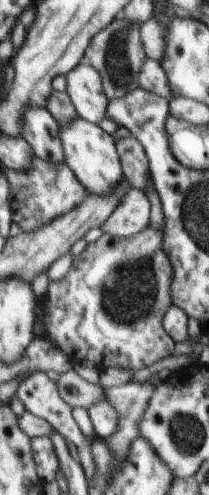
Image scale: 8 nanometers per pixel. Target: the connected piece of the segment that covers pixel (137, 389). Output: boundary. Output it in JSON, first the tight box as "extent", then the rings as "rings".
{"extent":[101,380,155,462],"rings":[[[149,380],[101,387],[105,399],[116,409],[118,417],[115,431],[103,441],[119,462],[126,459],[130,442],[138,437],[138,423],[155,388]]]}

